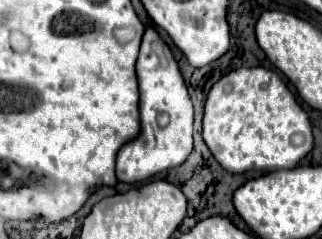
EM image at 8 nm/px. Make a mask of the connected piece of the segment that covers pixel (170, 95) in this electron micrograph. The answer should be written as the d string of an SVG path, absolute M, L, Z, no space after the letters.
M148 28L142 38L140 56L136 62L136 76L140 88L140 134L126 142L116 156L116 176L120 182L142 182L168 168L180 166L192 152L192 120L194 110L178 70L170 54L154 54L152 42L162 42L160 36Z

